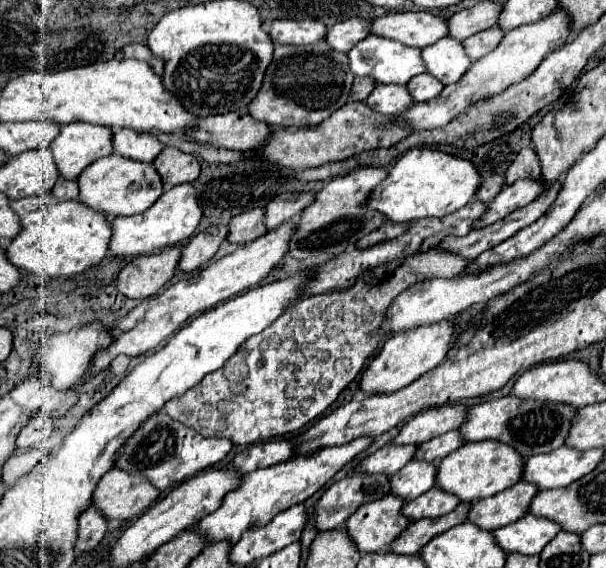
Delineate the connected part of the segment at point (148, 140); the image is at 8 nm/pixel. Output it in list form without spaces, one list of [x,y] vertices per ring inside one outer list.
[[[118,129],[112,133],[112,153],[134,161],[154,161],[162,145],[150,133],[136,133],[132,129]]]

